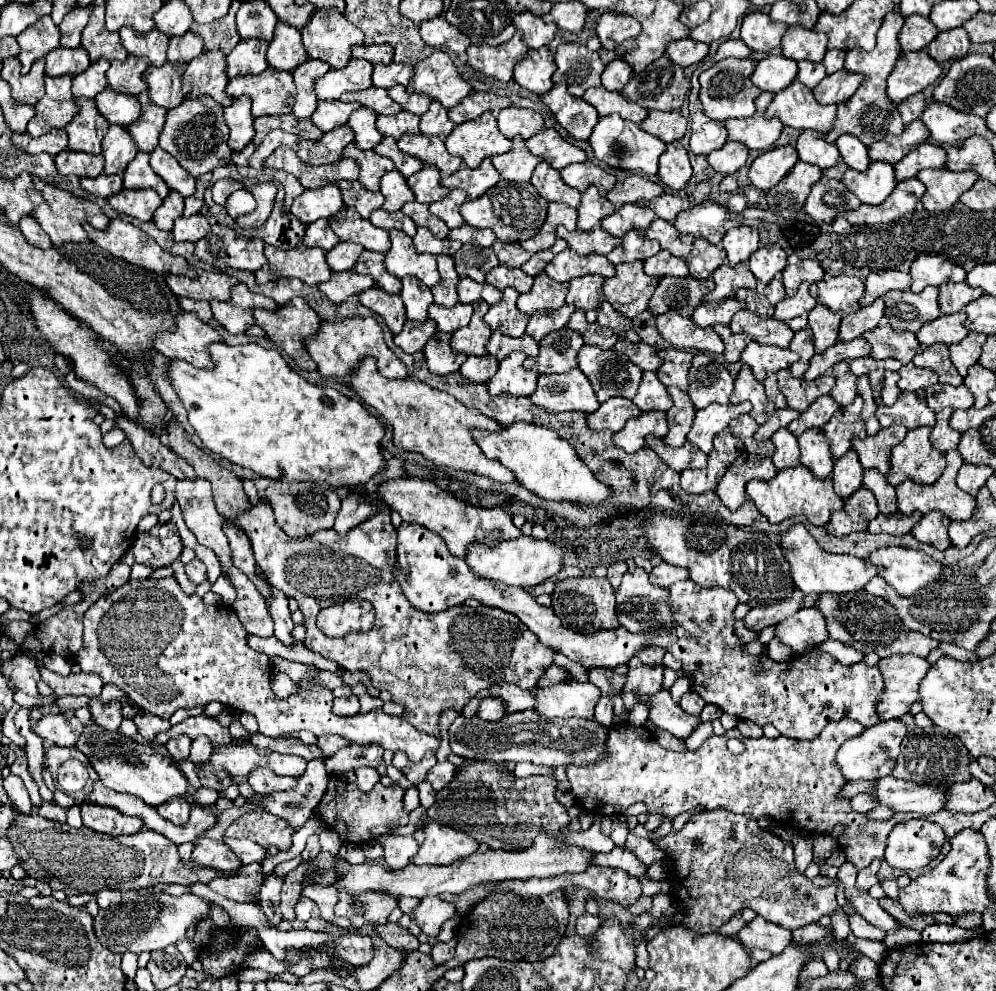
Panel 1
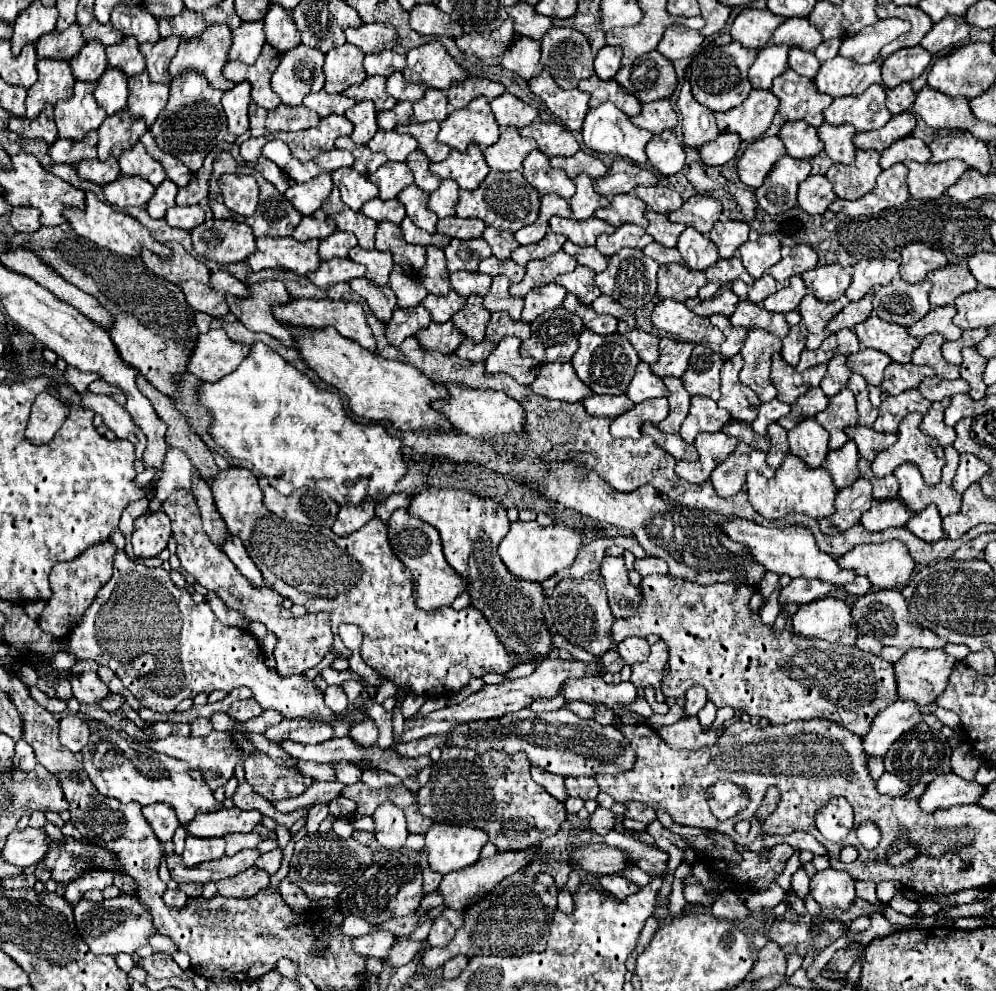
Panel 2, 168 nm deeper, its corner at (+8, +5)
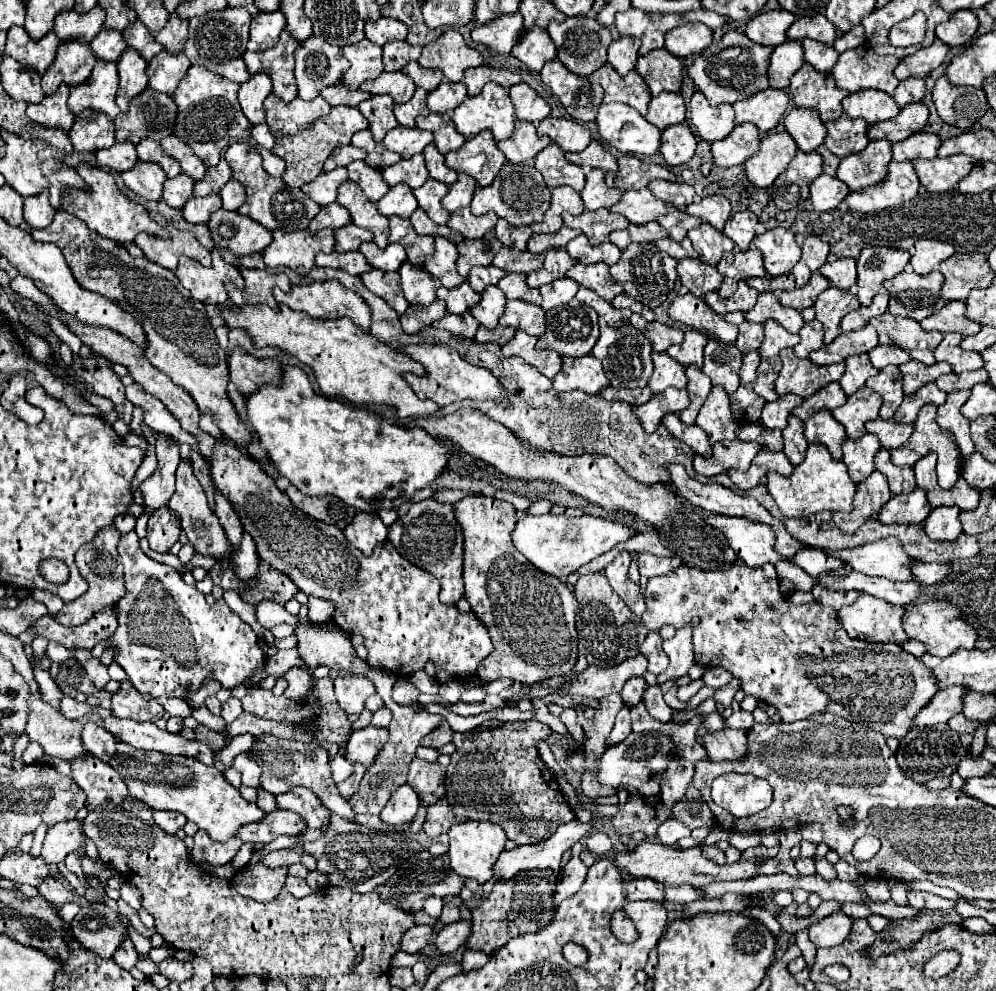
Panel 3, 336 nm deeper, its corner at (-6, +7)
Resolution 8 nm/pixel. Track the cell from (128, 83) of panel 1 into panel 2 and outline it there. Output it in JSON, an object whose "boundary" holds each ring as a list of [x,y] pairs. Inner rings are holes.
{"boundary":[[[124,37],[116,47],[106,47],[106,55],[110,67],[122,69],[128,77],[144,71],[144,57],[138,49],[138,41],[132,37]]]}

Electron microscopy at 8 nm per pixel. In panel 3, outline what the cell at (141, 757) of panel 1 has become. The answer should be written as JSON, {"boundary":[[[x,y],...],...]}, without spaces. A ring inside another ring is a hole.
{"boundary":[[[120,741],[118,753],[110,759],[110,767],[116,769],[126,783],[130,797],[152,809],[170,809],[186,815],[188,821],[204,829],[214,841],[226,841],[234,837],[240,825],[260,821],[266,815],[256,807],[256,803],[248,803],[216,767],[208,767],[194,757],[142,751]]]}

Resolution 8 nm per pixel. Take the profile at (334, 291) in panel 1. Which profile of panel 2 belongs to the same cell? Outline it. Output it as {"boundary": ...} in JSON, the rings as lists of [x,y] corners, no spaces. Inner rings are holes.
{"boundary":[[[328,259],[328,261],[322,261],[316,271],[308,273],[308,279],[318,287],[328,287],[332,283],[342,283],[354,277],[362,277],[364,271],[366,269],[354,263],[352,259]]]}

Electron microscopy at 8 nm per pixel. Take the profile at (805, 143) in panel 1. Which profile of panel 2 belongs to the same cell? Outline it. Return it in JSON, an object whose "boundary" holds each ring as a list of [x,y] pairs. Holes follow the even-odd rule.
{"boundary":[[[786,121],[780,127],[778,137],[786,145],[786,153],[794,159],[810,159],[824,149],[824,143],[818,139],[816,129],[804,121]]]}

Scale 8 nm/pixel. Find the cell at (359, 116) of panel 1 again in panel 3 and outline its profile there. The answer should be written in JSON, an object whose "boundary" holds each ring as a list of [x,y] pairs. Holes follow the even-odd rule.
{"boundary":[[[388,95],[370,97],[368,101],[362,101],[362,105],[358,105],[362,115],[370,121],[370,131],[372,131],[376,143],[380,143],[390,129],[398,127],[392,107],[394,107],[394,101]]]}

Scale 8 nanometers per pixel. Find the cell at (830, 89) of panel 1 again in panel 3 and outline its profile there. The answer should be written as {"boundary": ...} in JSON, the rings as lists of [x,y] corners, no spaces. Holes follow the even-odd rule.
{"boundary":[[[862,45],[858,49],[842,53],[832,69],[832,75],[836,79],[836,85],[848,93],[862,89],[880,89],[892,95],[900,83],[894,77],[898,63],[900,59],[878,55],[870,45]]]}

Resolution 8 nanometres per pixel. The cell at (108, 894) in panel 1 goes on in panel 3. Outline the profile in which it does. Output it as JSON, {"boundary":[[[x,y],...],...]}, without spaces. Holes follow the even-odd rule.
{"boundary":[[[128,881],[122,883],[122,887],[120,887],[120,897],[122,897],[128,905],[132,905],[134,909],[140,909],[142,893],[138,893],[138,889],[136,889],[132,883],[128,883]]]}

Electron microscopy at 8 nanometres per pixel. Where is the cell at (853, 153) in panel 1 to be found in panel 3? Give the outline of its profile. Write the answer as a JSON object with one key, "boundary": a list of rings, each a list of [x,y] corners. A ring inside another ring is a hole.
{"boundary":[[[842,115],[838,121],[826,123],[828,135],[824,145],[838,157],[846,157],[858,151],[864,151],[870,143],[866,137],[866,121],[862,119],[850,119]]]}

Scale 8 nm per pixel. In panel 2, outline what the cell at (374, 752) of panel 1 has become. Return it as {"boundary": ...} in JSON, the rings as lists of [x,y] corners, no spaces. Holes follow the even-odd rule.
{"boundary":[[[366,719],[364,723],[356,723],[352,729],[350,729],[350,737],[358,743],[358,745],[374,745],[376,739],[378,739],[378,727],[374,725],[372,719]]]}

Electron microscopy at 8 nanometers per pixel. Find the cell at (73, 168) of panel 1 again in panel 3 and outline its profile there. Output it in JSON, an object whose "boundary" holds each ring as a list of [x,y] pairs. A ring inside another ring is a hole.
{"boundary":[[[82,113],[68,133],[74,151],[96,153],[100,149],[108,149],[116,143],[114,139],[114,123],[106,115],[100,113]]]}

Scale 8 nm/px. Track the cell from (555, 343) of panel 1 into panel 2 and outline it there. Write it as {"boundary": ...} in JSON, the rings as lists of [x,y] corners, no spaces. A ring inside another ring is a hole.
{"boundary":[[[558,307],[556,311],[546,311],[530,323],[532,335],[520,347],[524,357],[532,357],[540,363],[570,361],[578,349],[578,335],[584,329],[578,315]]]}

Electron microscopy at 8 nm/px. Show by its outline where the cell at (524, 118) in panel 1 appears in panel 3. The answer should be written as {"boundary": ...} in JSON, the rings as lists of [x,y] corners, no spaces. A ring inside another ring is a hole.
{"boundary":[[[518,83],[508,89],[508,95],[516,107],[516,119],[540,123],[544,117],[550,115],[550,105],[526,83]]]}

